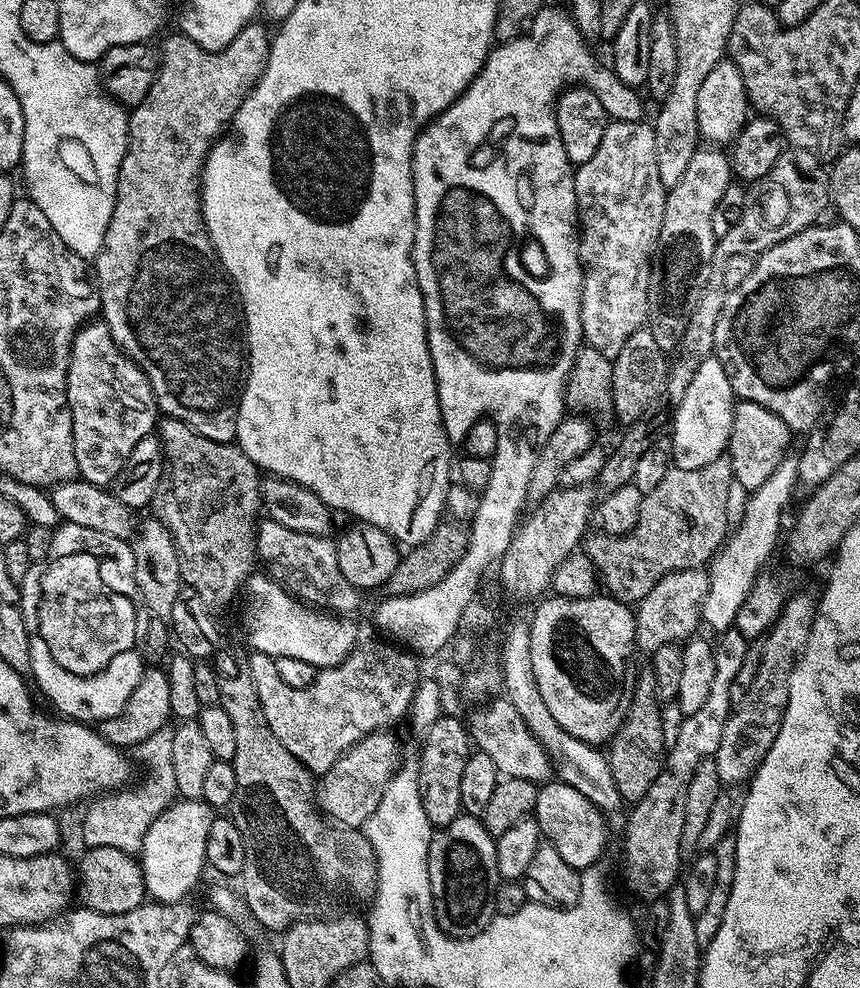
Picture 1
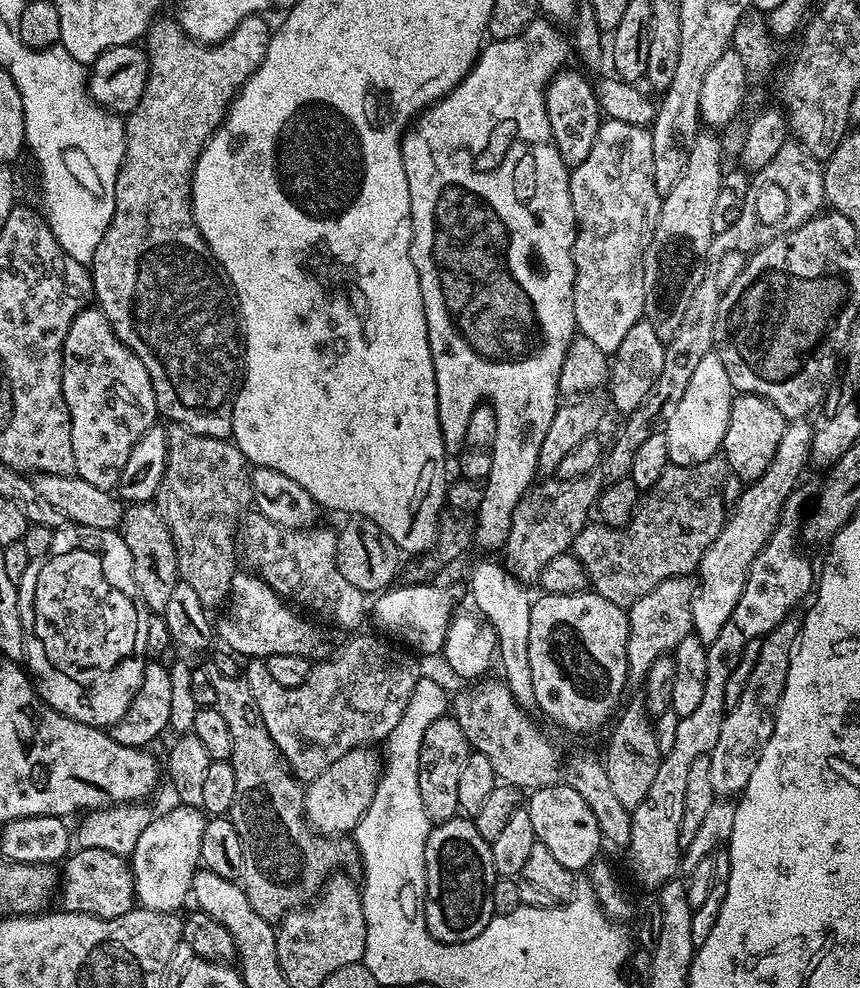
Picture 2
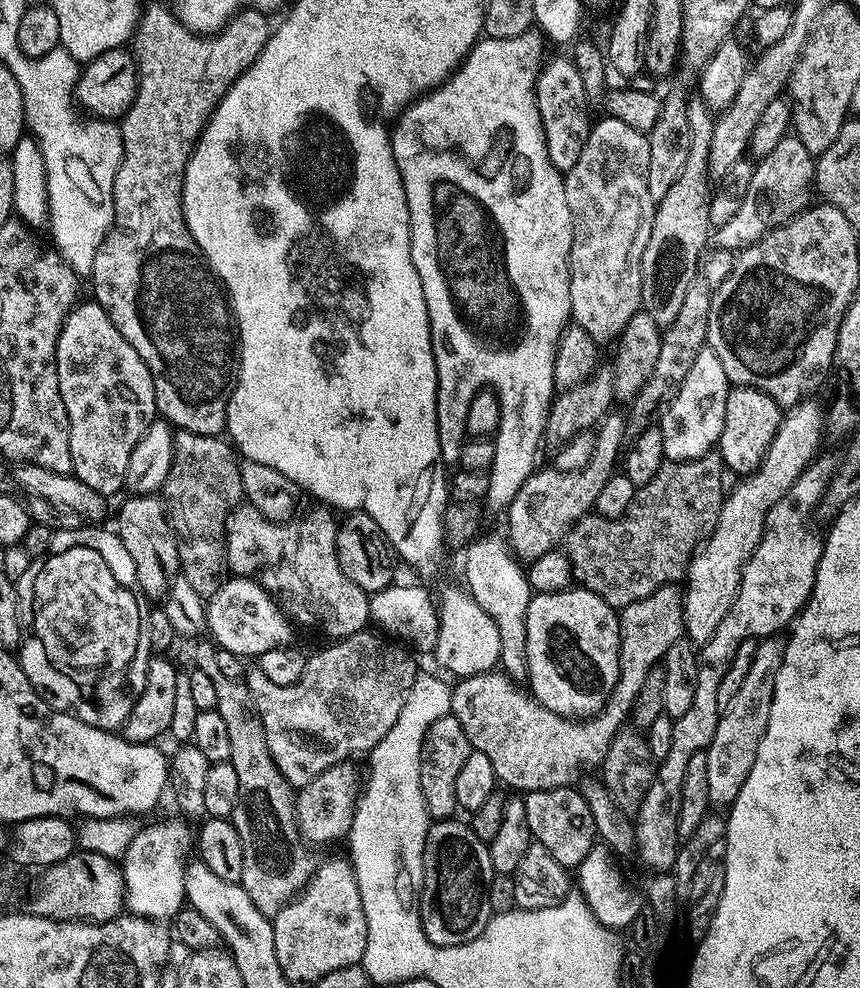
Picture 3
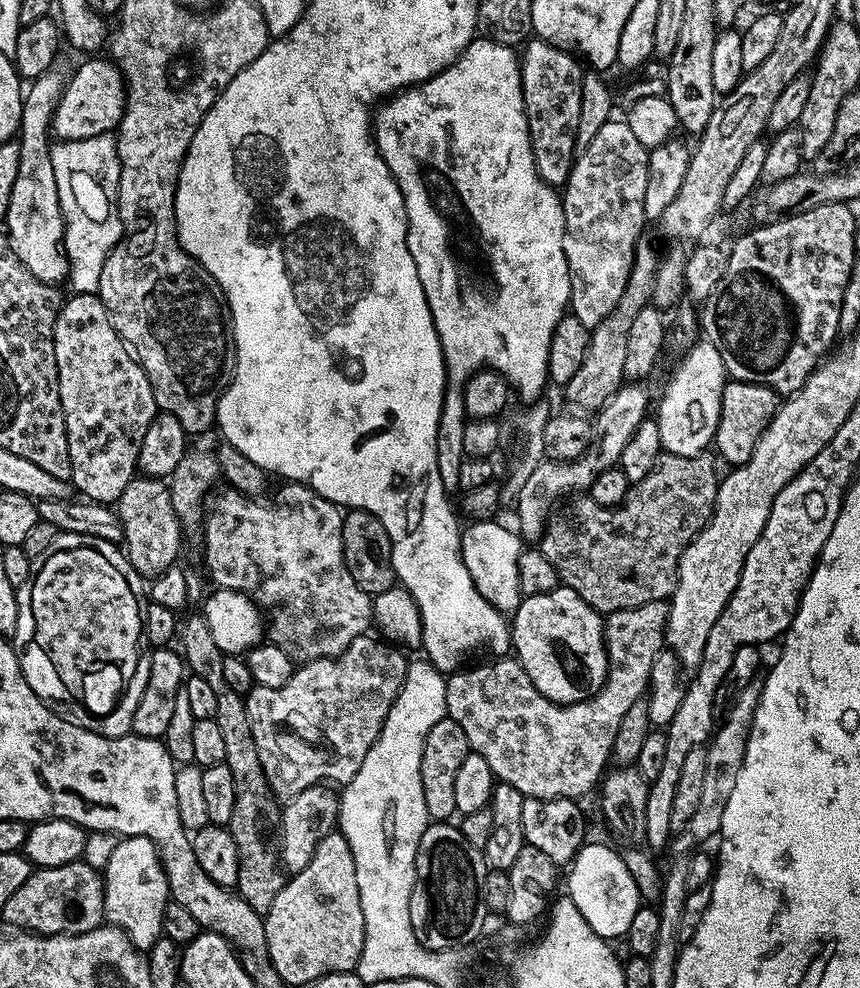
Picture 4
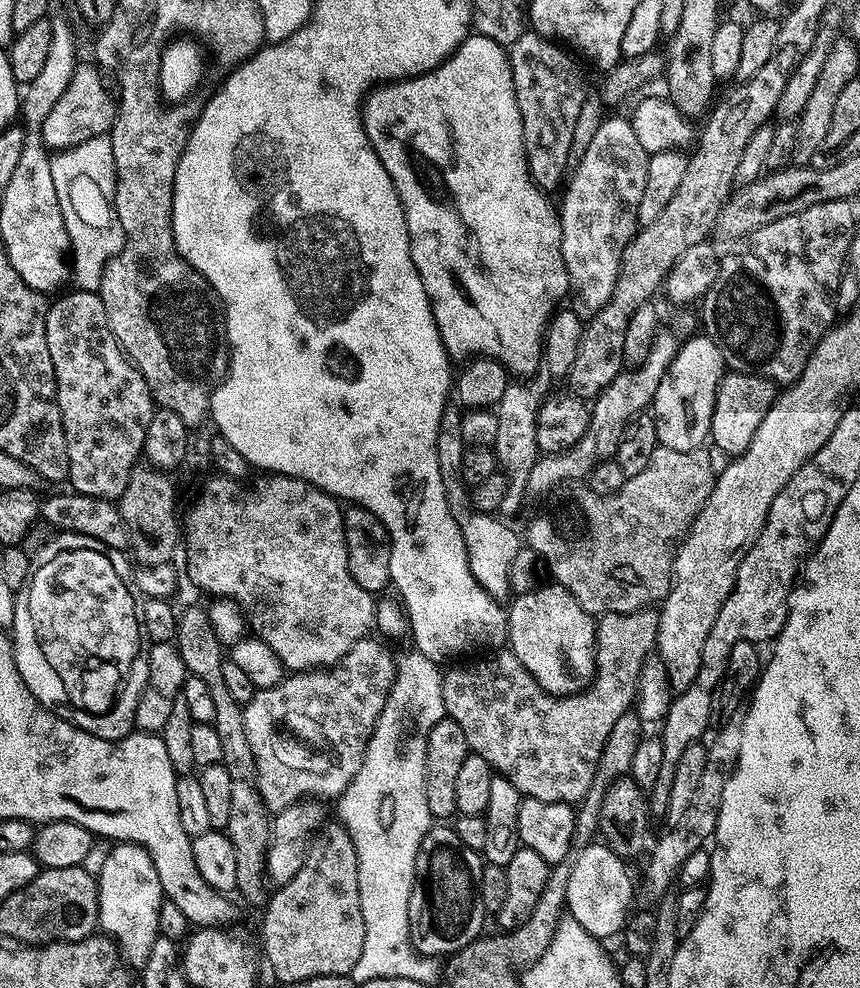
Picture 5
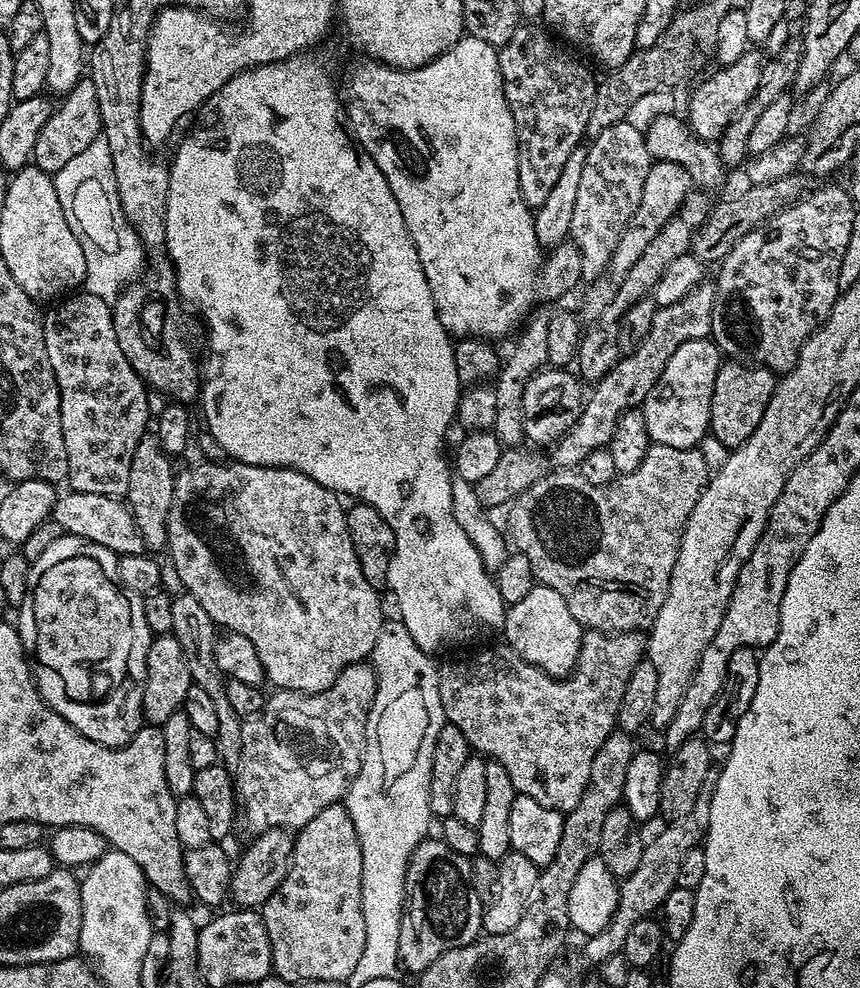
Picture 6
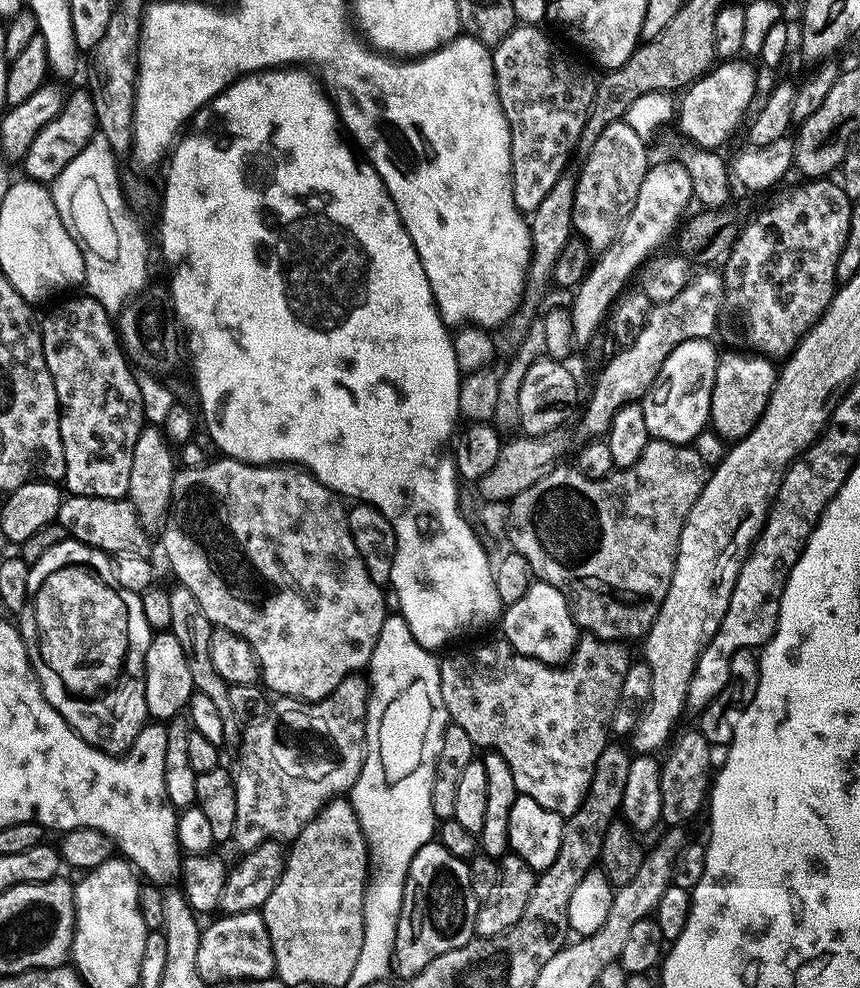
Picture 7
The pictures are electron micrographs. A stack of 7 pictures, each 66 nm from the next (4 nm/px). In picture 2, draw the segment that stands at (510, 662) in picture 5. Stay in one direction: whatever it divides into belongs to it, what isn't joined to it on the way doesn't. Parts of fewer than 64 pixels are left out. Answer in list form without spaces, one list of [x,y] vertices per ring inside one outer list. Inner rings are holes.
[[[672,576],[664,580],[650,594],[636,600],[627,609],[628,613],[628,679],[644,682],[654,658],[667,655],[676,649],[678,642],[692,631],[692,597],[694,584],[689,577]],[[488,678],[465,688],[468,688],[465,692],[454,696],[454,719],[458,726],[462,726],[462,734],[466,734],[469,749],[486,754],[490,766],[494,766],[497,781],[513,784],[521,790],[535,790],[561,779],[560,756],[555,746],[548,741],[547,734],[528,717],[529,713],[515,700],[504,682],[495,684],[492,678]]]

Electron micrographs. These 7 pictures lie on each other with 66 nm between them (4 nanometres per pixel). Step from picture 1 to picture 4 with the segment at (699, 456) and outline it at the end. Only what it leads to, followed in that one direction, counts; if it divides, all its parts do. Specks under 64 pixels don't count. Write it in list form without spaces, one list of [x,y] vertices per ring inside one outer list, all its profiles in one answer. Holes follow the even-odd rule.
[[[701,339],[689,352],[683,353],[679,360],[680,365],[673,370],[672,377],[664,388],[664,397],[661,398],[660,405],[657,408],[655,405],[654,419],[658,422],[658,434],[662,434],[662,449],[665,453],[697,456],[715,441],[718,418],[722,410],[722,390],[728,371],[722,362],[722,354],[718,354],[718,346],[714,346],[706,339]]]

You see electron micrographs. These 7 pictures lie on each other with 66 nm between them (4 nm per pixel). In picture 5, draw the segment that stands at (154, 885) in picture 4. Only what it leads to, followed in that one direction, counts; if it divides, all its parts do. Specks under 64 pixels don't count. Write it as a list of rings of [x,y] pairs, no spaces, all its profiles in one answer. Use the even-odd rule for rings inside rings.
[[[127,842],[113,843],[106,862],[102,862],[96,894],[99,931],[114,941],[129,969],[143,969],[146,958],[150,958],[150,946],[160,935],[158,910],[164,896],[158,870],[154,870],[154,862],[145,848]]]

